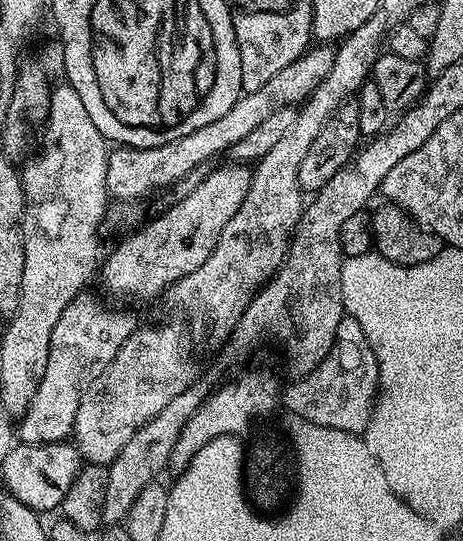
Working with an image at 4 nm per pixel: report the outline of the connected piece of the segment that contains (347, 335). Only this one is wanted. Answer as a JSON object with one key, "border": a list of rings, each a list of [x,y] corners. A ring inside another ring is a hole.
{"border":[[[344,316],[340,326],[336,330],[335,343],[329,348],[328,354],[315,370],[302,375],[295,380],[291,387],[284,389],[281,394],[281,402],[290,414],[295,414],[298,421],[317,424],[321,428],[337,428],[350,434],[358,435],[361,430],[361,422],[365,423],[371,419],[371,414],[375,410],[375,403],[379,393],[379,365],[373,358],[367,358],[361,354],[346,354],[347,350],[343,346],[361,346],[367,343],[365,332],[361,332],[361,324],[349,316]]]}

